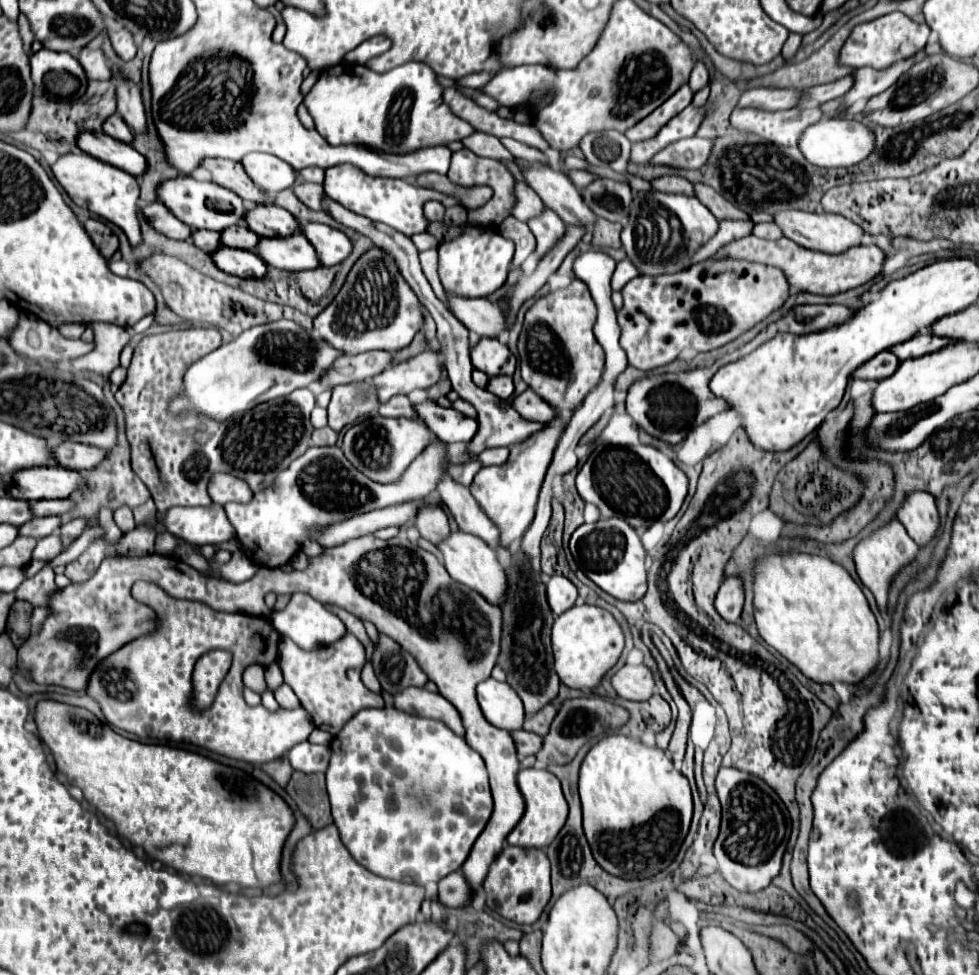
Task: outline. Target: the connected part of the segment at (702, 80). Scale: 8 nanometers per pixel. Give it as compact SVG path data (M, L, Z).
M697 61L697 63L695 63L695 69L693 69L693 73L691 73L691 79L689 79L689 87L691 87L693 93L697 93L697 91L703 89L707 83L709 83L707 69L705 69L705 65L703 65L701 61Z

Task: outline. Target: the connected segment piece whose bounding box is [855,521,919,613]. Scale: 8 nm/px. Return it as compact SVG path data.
M899 521L889 523L887 527L879 529L877 533L873 533L871 537L863 539L857 547L855 547L855 565L857 565L857 575L861 579L861 583L873 593L879 611L885 613L887 611L887 599L889 599L889 587L891 581L899 575L901 569L905 569L919 553L917 543L907 535L905 527Z

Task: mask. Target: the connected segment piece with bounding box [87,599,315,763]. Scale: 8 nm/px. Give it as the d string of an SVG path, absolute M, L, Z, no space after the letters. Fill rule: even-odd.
M173 599L171 611L169 613L159 613L155 621L155 629L147 635L141 635L129 643L125 643L121 649L113 651L107 655L91 673L89 677L89 687L87 695L97 699L101 705L107 723L135 733L139 737L153 737L153 739L167 739L167 741L177 741L177 743L193 743L197 747L203 747L207 751L213 751L217 755L225 755L229 759L245 761L245 763L269 763L279 759L283 753L287 753L293 745L305 741L309 733L313 731L315 725L311 721L311 715L300 705L299 709L293 711L267 711L263 705L259 707L249 707L243 701L243 671L247 665L269 665L275 661L279 653L279 643L281 637L267 639L271 623L265 617L253 617L253 615L243 615L243 613L228 613L215 611L205 603L199 601L177 601ZM213 649L229 649L233 655L231 669L227 677L223 679L219 693L215 697L215 703L203 711L203 713L193 713L189 707L189 697L191 697L191 671L195 661Z

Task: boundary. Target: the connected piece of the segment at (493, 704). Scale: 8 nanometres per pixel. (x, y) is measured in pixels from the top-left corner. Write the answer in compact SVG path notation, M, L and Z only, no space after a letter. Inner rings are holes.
M489 677L477 685L477 699L489 723L507 731L517 731L523 727L523 703L509 683L499 683Z

